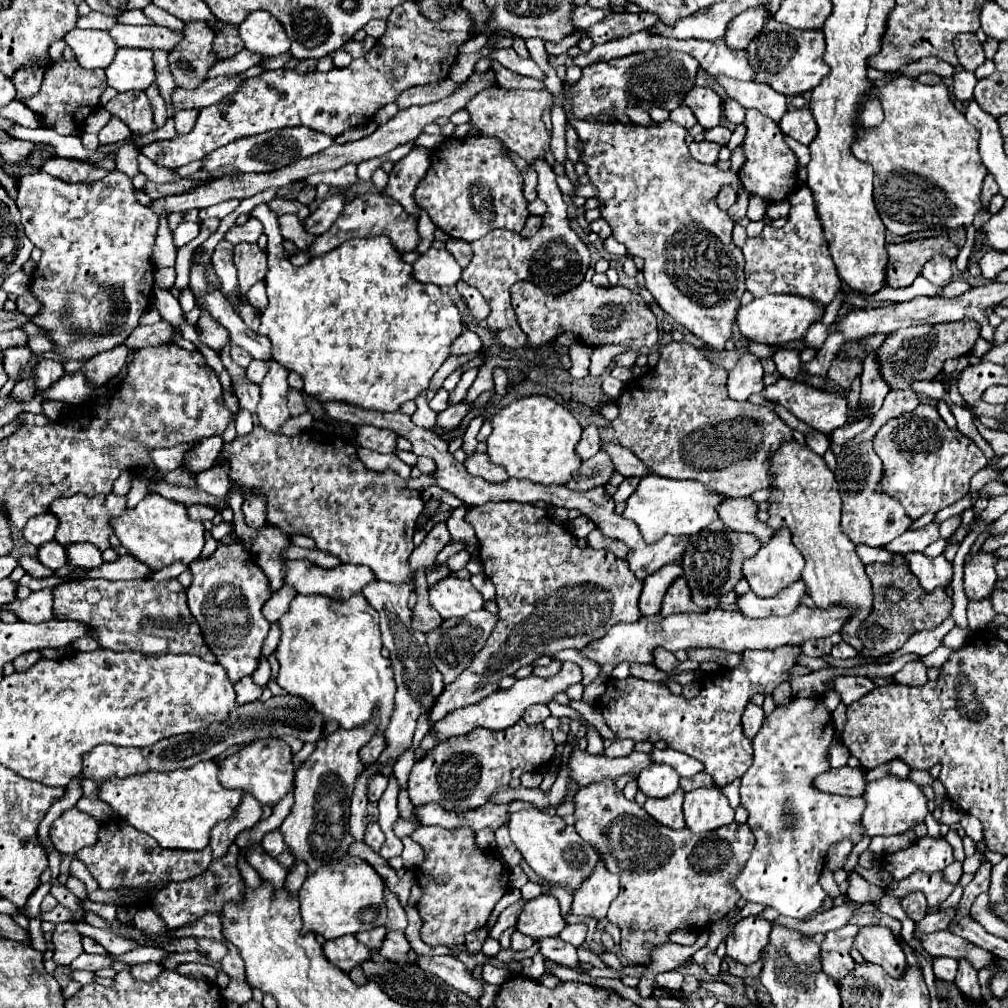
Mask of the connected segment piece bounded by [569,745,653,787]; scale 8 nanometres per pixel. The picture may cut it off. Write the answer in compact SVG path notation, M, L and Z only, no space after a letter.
M579 745L573 747L573 753L569 757L569 769L571 769L571 779L577 781L581 787L597 783L597 781L605 781L605 779L613 779L617 781L621 775L639 775L641 769L649 767L653 763L649 753L639 753L633 751L631 755L625 757L603 757L603 755L591 755L583 749L579 749Z

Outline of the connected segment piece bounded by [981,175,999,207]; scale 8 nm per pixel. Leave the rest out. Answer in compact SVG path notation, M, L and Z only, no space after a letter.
M987 175L985 177L985 183L983 183L983 191L981 191L981 197L983 197L983 205L987 207L989 205L989 199L997 193L997 183L995 183L995 177L993 175Z

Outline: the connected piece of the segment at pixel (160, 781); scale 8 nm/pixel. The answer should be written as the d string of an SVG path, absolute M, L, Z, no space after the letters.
M213 761L197 763L189 769L175 769L169 773L143 773L125 779L109 779L99 787L99 799L109 803L129 825L151 835L161 847L201 851L209 845L209 833L215 823L233 817L243 793L237 789L225 789L219 783L219 765Z

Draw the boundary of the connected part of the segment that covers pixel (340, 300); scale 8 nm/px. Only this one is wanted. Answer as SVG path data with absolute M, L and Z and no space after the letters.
M265 203L257 205L253 211L253 217L257 217L263 227L265 227L265 235L267 235L267 259L268 273L265 279L267 285L267 295L269 295L269 305L265 311L261 311L261 325L257 329L257 333L267 335L271 339L273 345L273 359L279 361L281 365L285 365L289 371L295 371L303 377L303 391L317 397L319 401L347 401L351 405L359 405L365 409L377 409L377 411L397 411L401 403L415 399L417 393L425 391L429 387L431 377L435 375L435 371L441 367L441 363L449 357L449 347L455 341L457 335L461 335L463 325L461 325L461 315L459 309L453 305L453 301L441 293L441 289L437 285L425 285L419 283L417 279L413 279L413 267L409 263L405 263L401 259L401 255L393 249L389 237L369 237L369 239L349 239L343 245L339 245L337 249L313 257L307 265L303 267L293 267L290 261L282 259L284 257L284 248L282 246L283 237L279 233L277 215L273 215L271 211L267 211Z

